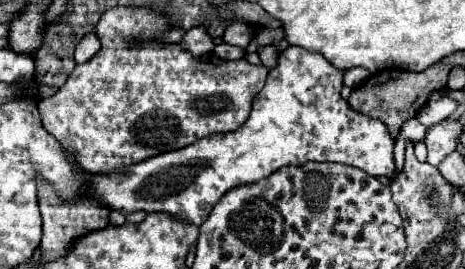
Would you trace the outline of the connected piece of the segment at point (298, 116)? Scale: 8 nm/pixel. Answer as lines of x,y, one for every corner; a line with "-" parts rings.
289,46
287,50
279,54
277,66
269,70
267,82
263,90
255,96
251,114
239,130
231,134
213,134
211,138
193,142
191,146
183,150
171,150
155,158
147,158
145,162
139,162
135,166
129,166
127,170
121,170
109,176
89,174
85,178
87,184
91,184
89,192
95,198
99,198
103,204
107,204
109,208
121,210
125,214
131,214
135,210
169,212
181,220
189,220
201,226
201,222
209,216
213,206
219,202
219,198
227,190
235,188
237,184
251,184
261,178
267,178
269,174
273,174
275,170
283,166
301,166
303,162
309,162
309,160
341,162
341,164
357,166
371,176
381,176
381,174
393,176
395,140
391,138
387,126
381,120
355,112
347,104
347,100
341,98
343,76
345,76
345,70
331,66
321,54
309,52
305,48

